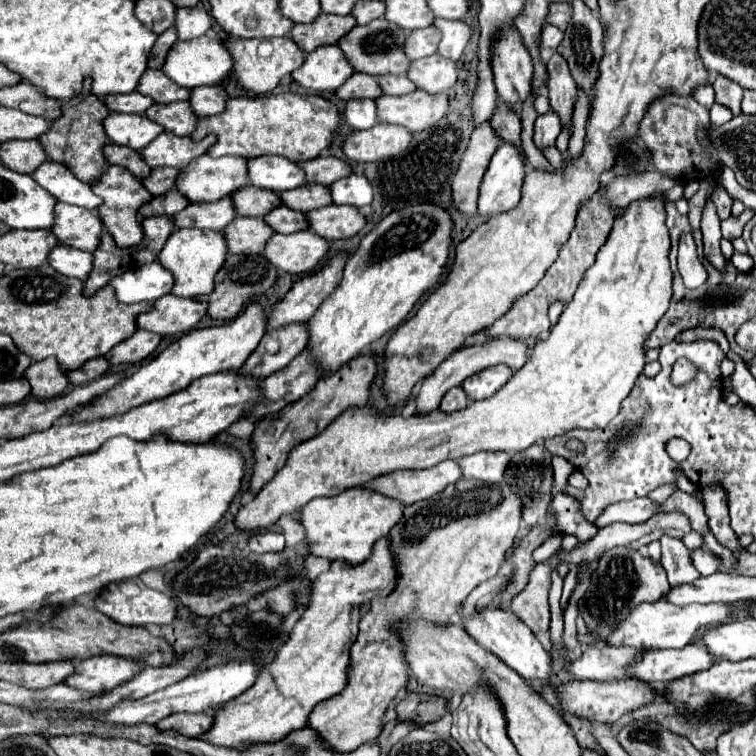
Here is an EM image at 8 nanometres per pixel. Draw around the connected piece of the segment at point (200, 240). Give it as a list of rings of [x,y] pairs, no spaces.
[[[185,228],[185,230],[175,230],[171,238],[167,238],[163,250],[159,252],[161,266],[175,274],[175,286],[171,294],[183,296],[183,298],[195,298],[209,294],[213,290],[213,276],[225,262],[227,248],[221,232],[215,230],[197,230],[197,228]]]

